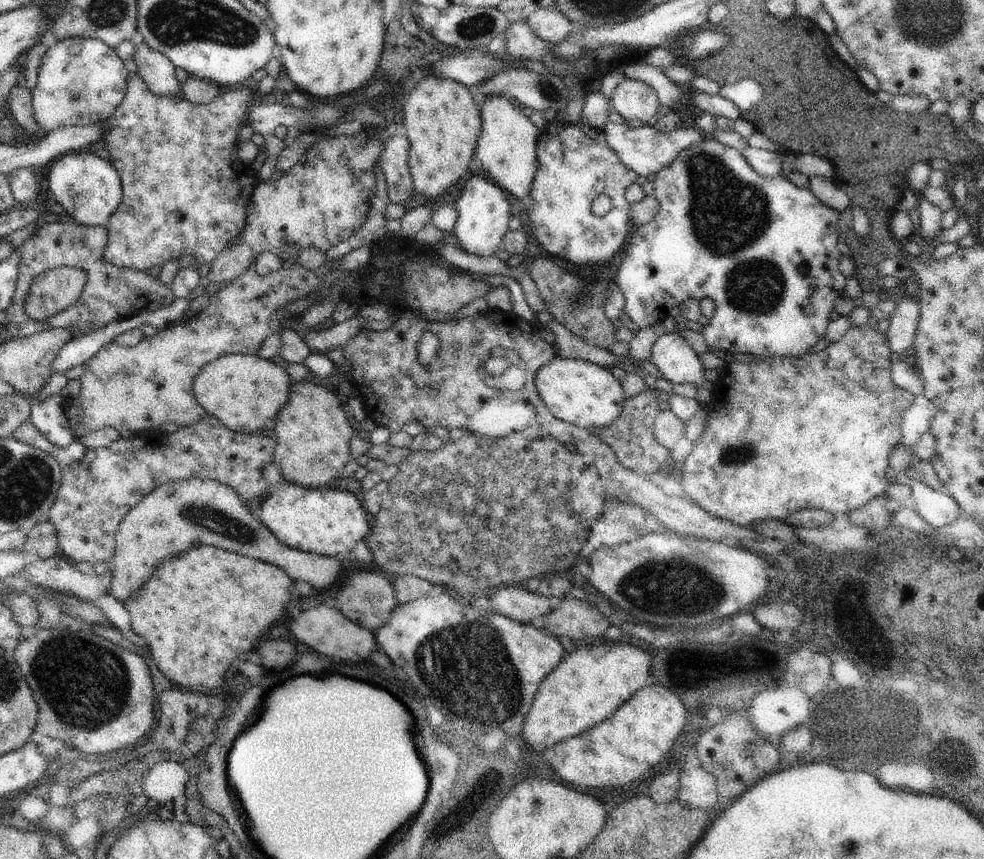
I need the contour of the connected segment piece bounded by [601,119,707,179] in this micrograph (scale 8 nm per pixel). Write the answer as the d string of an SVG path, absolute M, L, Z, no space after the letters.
M609 119L601 129L619 159L637 175L646 176L649 179L664 168L664 165L670 164L685 148L707 138L704 134L701 136L696 128L683 127L664 133L657 130L656 126L644 124L640 127L631 127L628 122L618 124Z

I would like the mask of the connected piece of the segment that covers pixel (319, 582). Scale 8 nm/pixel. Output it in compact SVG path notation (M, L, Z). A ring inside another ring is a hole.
M188 479L164 483L148 493L120 523L116 548L111 561L109 594L124 604L154 572L154 568L170 556L178 556L200 544L216 544L218 548L252 556L286 571L293 581L316 589L329 587L340 575L341 558L305 553L282 544L261 519L256 519L238 493L218 481Z

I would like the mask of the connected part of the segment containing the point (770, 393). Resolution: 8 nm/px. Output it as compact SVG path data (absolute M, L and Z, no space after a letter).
M851 326L838 342L830 343L818 353L804 353L795 357L766 357L752 362L738 362L730 365L728 376L724 380L732 380L732 384L724 384L724 398L716 399L707 409L707 424L702 437L695 443L696 448L687 456L682 472L680 485L689 501L702 507L706 512L718 518L730 521L733 525L749 527L754 521L783 518L800 509L826 508L826 512L837 515L847 514L850 510L858 510L866 506L870 500L882 496L890 486L887 477L890 472L888 458L903 442L901 424L915 396L901 389L892 380L893 361L890 360L891 348L888 337L876 327Z

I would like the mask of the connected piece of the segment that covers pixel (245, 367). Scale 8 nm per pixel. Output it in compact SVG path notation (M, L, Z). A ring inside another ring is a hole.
M235 354L220 357L199 370L193 380L192 392L206 415L219 420L232 432L252 434L273 422L288 400L291 382L280 359Z

